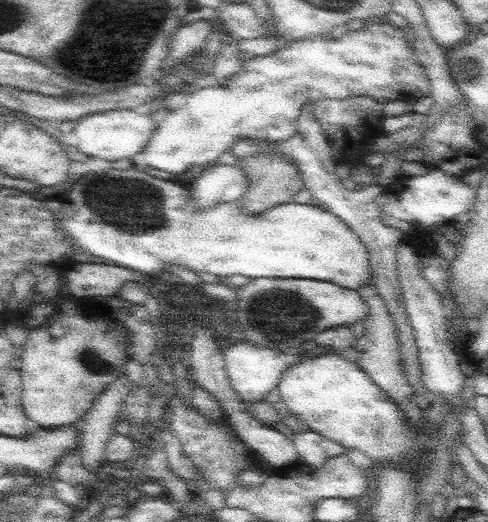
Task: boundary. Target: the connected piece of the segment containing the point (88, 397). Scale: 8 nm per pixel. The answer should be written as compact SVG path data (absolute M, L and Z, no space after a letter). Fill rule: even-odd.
M67 297L52 317L48 317L42 325L30 331L27 343L24 345L22 364L16 372L22 377L22 403L24 413L30 419L30 424L35 427L54 429L82 420L94 405L96 398L115 379L125 375L126 362L129 359L129 342L127 327L122 322L115 322L112 313L90 319L82 310L80 300ZM53 321L64 326L65 333L60 338L50 334L50 326Z

